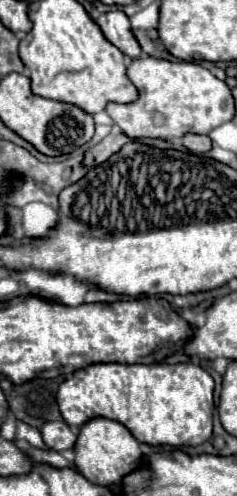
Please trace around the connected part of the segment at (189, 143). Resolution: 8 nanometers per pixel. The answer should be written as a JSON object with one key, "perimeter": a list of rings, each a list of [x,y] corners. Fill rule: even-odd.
{"perimeter":[[[185,134],[183,136],[183,146],[189,148],[195,154],[205,154],[211,150],[211,138],[201,136],[201,134]]]}

